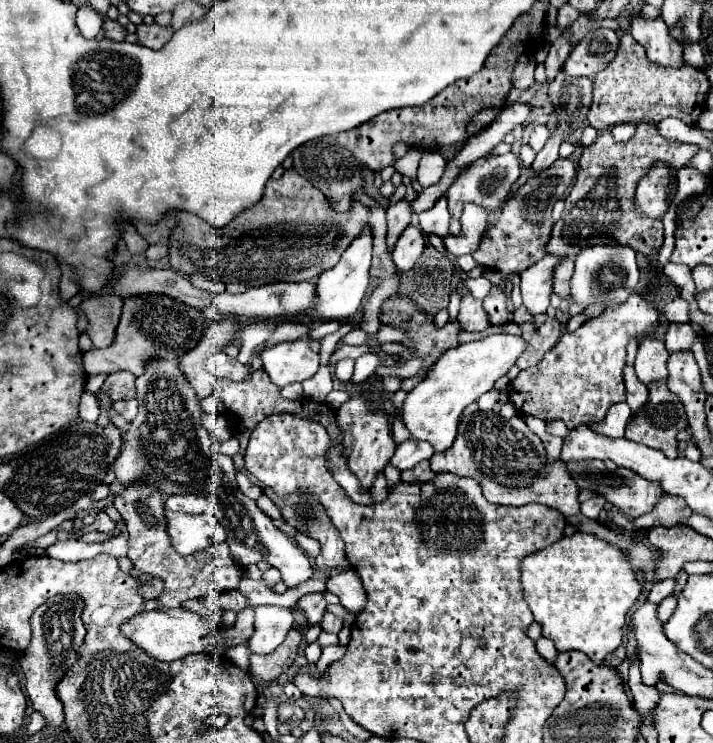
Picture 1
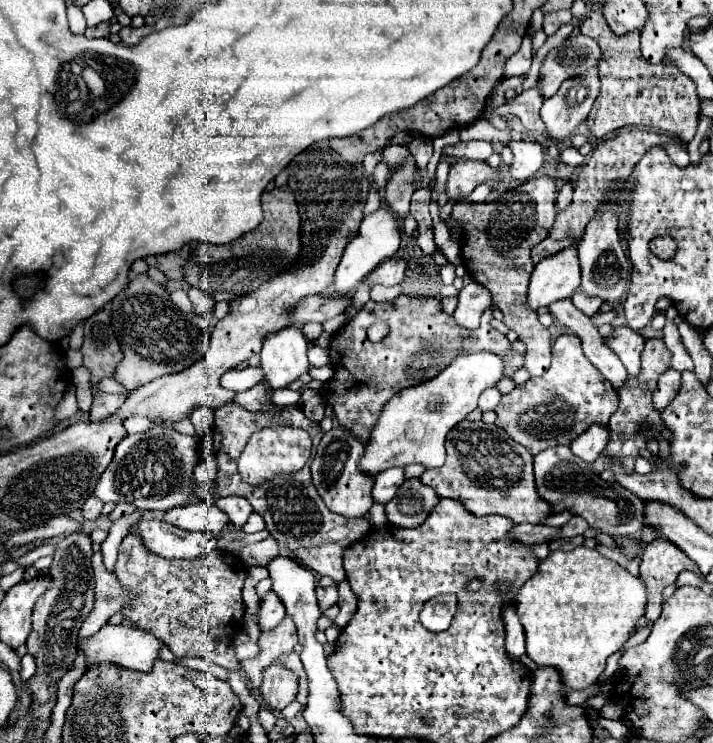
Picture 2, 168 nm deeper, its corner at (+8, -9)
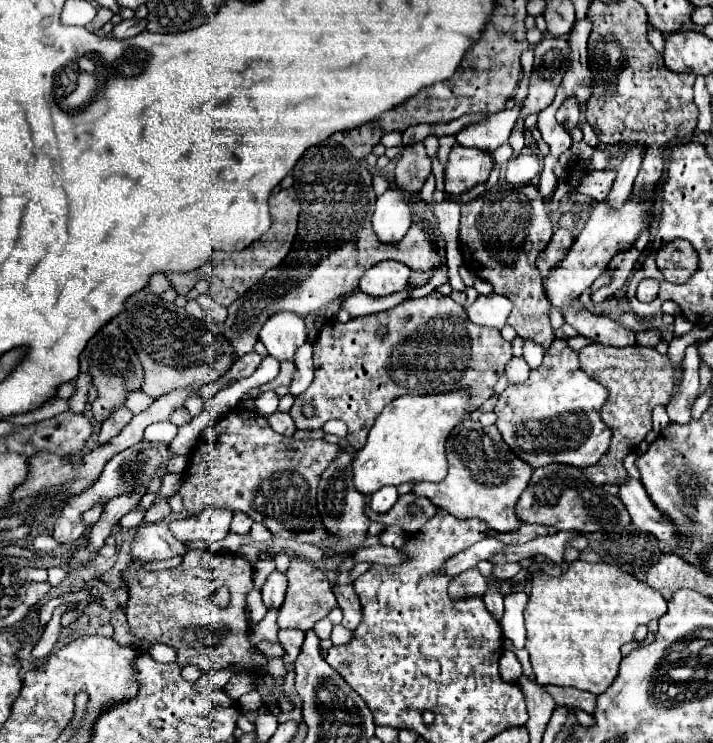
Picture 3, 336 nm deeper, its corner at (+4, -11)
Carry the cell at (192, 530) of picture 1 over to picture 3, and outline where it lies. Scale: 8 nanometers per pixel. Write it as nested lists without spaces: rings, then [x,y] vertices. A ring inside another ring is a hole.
[[[166,522],[144,524],[136,530],[132,540],[132,560],[136,562],[154,562],[168,560],[178,554],[186,554],[186,546],[172,536]]]

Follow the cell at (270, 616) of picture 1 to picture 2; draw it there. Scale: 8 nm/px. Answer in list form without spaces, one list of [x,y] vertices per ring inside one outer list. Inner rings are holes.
[[[266,594],[262,598],[262,608],[260,608],[260,632],[270,632],[274,630],[282,620],[284,620],[284,606],[280,606],[280,598],[276,594]]]

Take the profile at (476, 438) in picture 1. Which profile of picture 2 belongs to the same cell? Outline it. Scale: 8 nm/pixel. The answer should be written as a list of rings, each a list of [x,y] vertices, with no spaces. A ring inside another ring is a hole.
[[[462,420],[446,438],[446,464],[442,468],[430,468],[420,476],[420,482],[432,486],[442,498],[458,498],[464,506],[476,514],[500,514],[514,524],[530,522],[542,524],[552,516],[548,500],[540,498],[532,472],[532,454],[516,444],[506,430],[488,426],[484,422]]]

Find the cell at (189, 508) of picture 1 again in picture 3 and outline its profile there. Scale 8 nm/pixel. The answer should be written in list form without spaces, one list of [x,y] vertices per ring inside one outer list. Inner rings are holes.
[[[208,506],[200,514],[170,522],[168,528],[176,540],[182,542],[202,540],[211,545],[226,538],[226,534],[230,532],[230,522],[232,522],[230,510]]]

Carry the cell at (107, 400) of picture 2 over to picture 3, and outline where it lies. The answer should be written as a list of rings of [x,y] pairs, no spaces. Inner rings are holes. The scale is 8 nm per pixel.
[[[118,408],[118,410],[102,424],[98,442],[100,442],[100,444],[108,444],[108,442],[132,420],[132,416],[134,416],[134,414],[132,414],[128,408]]]

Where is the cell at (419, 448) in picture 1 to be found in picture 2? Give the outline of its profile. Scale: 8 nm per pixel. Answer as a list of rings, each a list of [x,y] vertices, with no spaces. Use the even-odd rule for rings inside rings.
[[[402,466],[388,468],[382,474],[376,474],[376,484],[374,484],[374,490],[372,490],[374,500],[386,504],[388,500],[394,498],[396,490],[400,488],[402,482],[404,482],[404,468]]]

